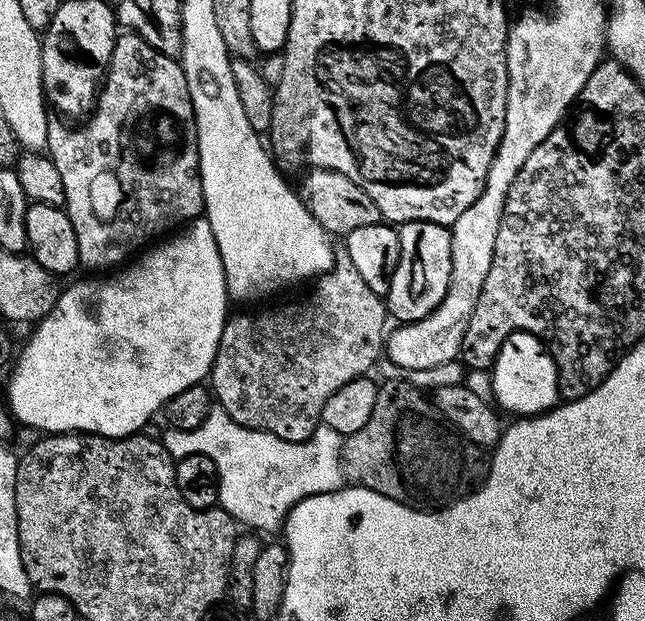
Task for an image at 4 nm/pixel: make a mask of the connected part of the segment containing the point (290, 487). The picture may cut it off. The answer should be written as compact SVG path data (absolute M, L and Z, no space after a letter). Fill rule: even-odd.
M214 406L210 410L206 422L202 422L202 426L198 426L194 430L165 427L163 431L164 448L176 460L186 458L190 454L202 454L214 462L220 483L219 507L225 508L237 525L244 527L245 524L248 527L245 529L255 530L260 534L265 534L264 532L279 533L288 518L288 511L294 505L311 496L334 492L345 483L344 468L340 465L342 437L334 430L323 426L316 428L309 440L286 442L269 432L254 430L234 422L234 418L230 418L230 414L226 414L224 408Z

